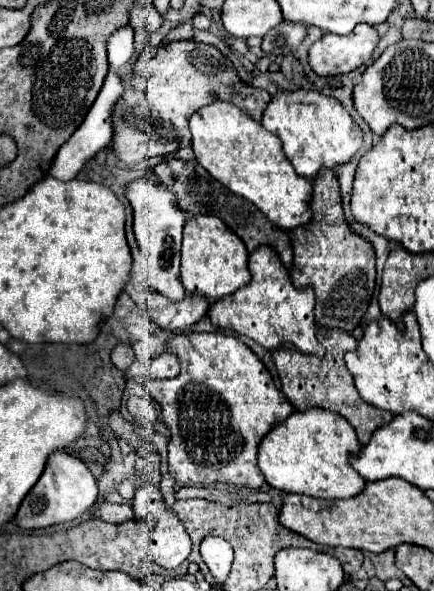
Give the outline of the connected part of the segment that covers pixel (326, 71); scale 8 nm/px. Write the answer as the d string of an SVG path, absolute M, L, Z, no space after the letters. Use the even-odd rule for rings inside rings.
M365 23L357 25L345 37L325 33L309 49L309 67L321 77L349 73L371 59L377 43L377 31Z

